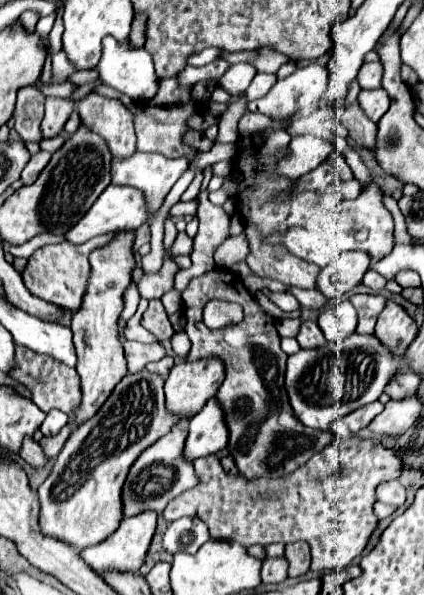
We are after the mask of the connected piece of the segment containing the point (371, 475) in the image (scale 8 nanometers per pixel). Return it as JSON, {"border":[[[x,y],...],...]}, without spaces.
{"border":[[[337,441],[325,449],[325,461],[319,459],[319,453],[313,455],[301,471],[291,473],[283,479],[255,479],[247,481],[243,477],[235,477],[223,471],[219,459],[215,455],[195,459],[195,475],[199,477],[199,483],[175,497],[163,511],[163,517],[167,521],[175,521],[179,517],[199,517],[207,523],[209,533],[213,539],[227,539],[235,541],[243,547],[249,545],[269,545],[269,543],[291,543],[291,541],[307,541],[311,545],[311,571],[341,571],[345,569],[367,545],[367,539],[371,531],[377,525],[377,517],[373,513],[375,503],[375,487],[383,481],[397,479],[403,463],[399,457],[393,457],[393,453],[383,447],[375,445],[371,441]]]}

